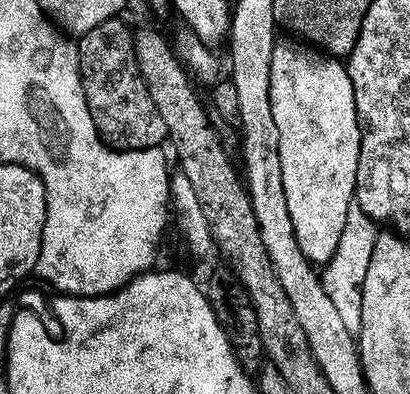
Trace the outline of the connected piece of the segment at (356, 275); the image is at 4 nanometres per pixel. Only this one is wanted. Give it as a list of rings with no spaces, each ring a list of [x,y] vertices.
[[[355,207],[350,210],[344,233],[340,235],[340,247],[336,247],[336,255],[321,270],[322,286],[332,299],[333,306],[344,322],[344,328],[355,339],[362,336],[364,323],[364,279],[368,279],[368,266],[372,263],[372,250],[376,247],[380,229],[367,213]]]

